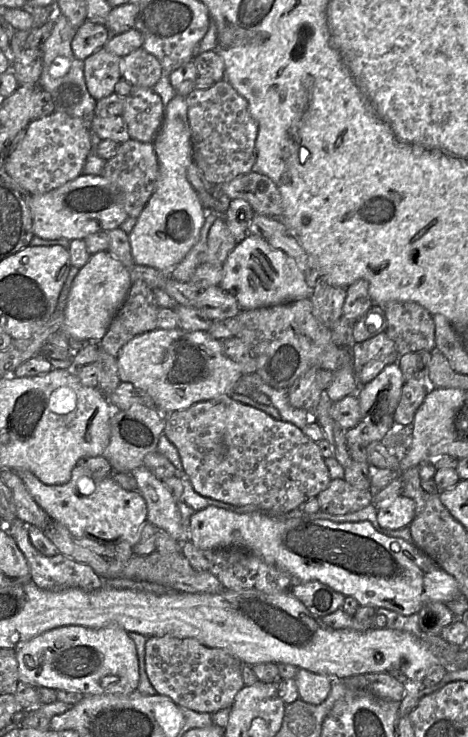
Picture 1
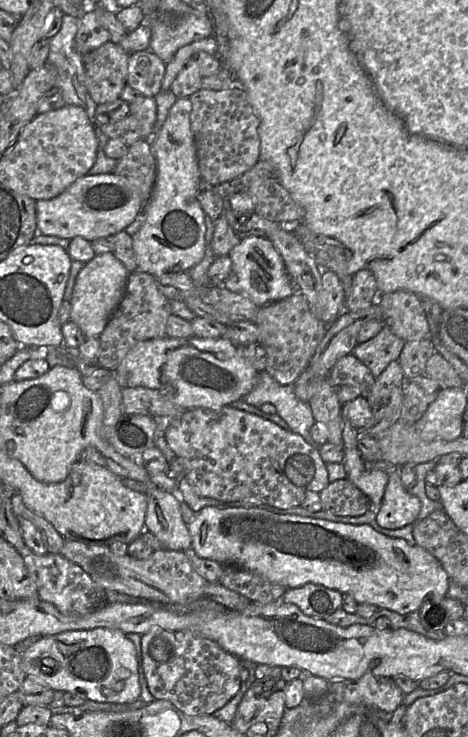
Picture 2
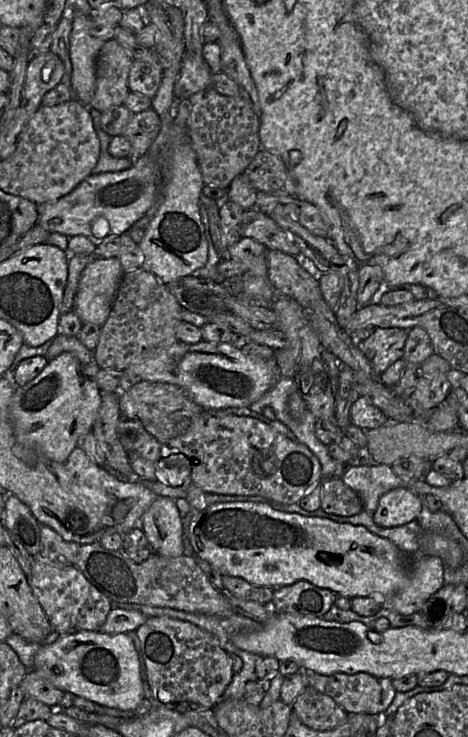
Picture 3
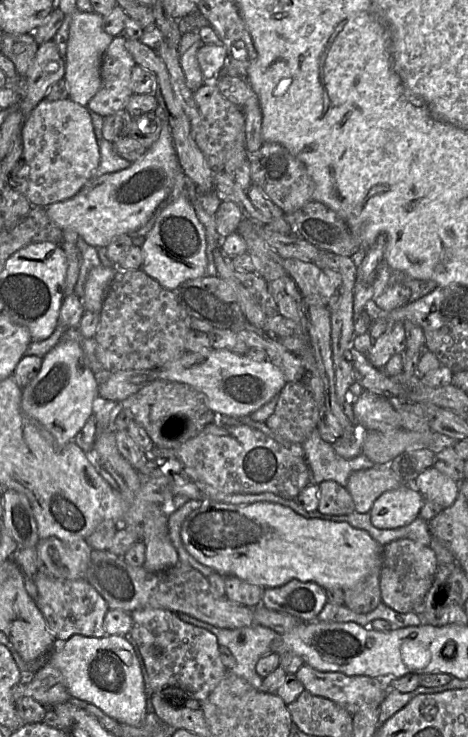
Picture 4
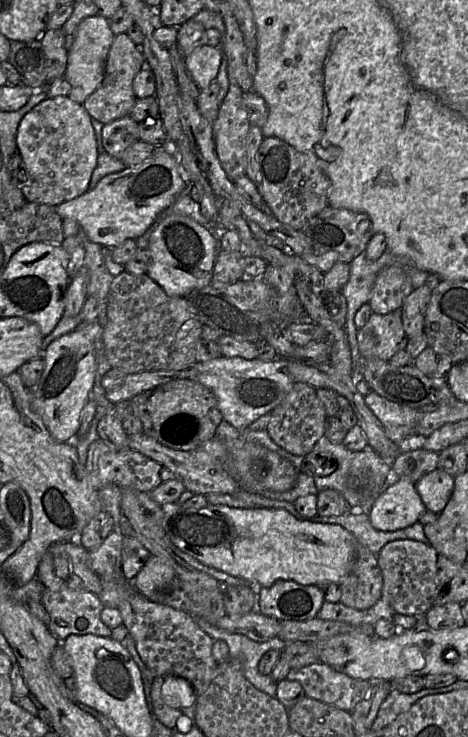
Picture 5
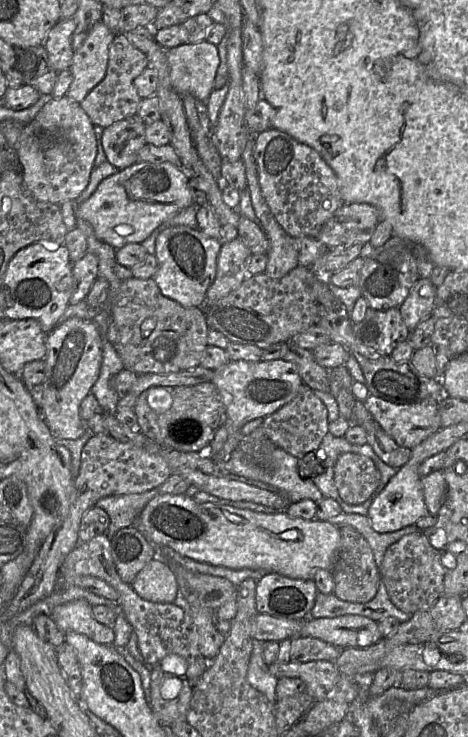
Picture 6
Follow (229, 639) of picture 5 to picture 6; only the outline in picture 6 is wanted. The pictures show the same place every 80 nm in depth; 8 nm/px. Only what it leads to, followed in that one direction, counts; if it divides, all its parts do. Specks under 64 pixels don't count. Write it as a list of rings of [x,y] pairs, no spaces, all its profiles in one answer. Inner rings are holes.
[[[253,640],[253,649],[249,660],[247,681],[256,690],[264,694],[270,702],[277,702],[276,685],[278,678],[269,671],[263,660],[264,641]]]

